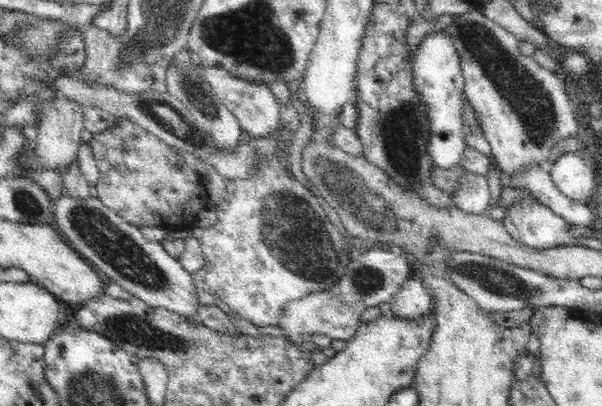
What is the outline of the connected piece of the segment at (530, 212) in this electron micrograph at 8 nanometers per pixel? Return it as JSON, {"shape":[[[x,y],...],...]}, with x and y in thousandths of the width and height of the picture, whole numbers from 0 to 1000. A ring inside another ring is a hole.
{"shape":[[[869,485],[850,500],[834,547],[860,601],[882,613],[914,613],[955,599],[949,552],[885,485]]]}

